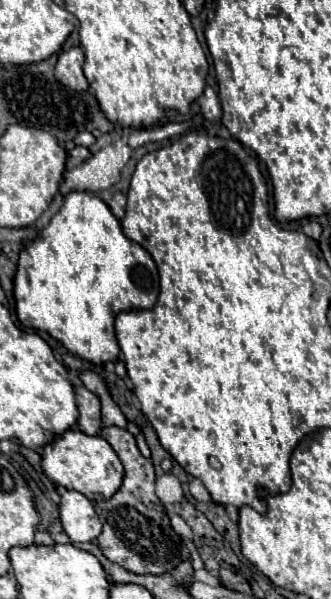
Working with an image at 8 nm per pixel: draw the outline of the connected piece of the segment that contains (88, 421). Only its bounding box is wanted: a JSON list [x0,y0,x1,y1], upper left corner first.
[76,386,102,434]

